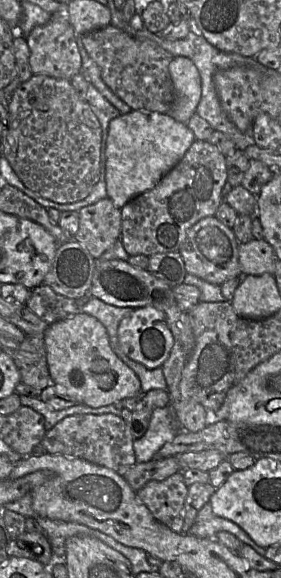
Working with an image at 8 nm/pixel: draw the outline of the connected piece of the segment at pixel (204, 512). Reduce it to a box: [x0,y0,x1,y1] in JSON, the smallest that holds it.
[188,503,265,557]

